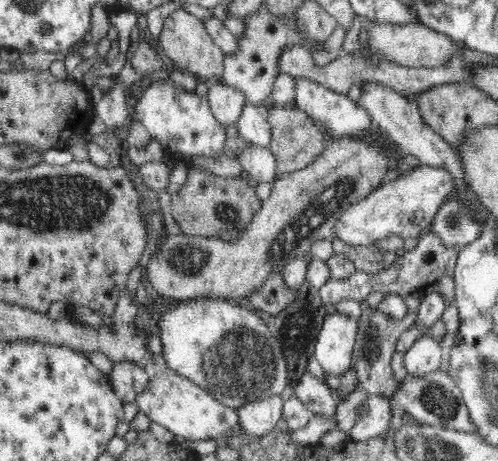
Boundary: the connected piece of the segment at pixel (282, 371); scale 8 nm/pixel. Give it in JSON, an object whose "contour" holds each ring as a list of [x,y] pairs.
{"contour":[[[196,297],[166,311],[158,326],[168,366],[207,389],[222,404],[238,409],[250,401],[284,392],[288,382],[286,359],[258,314],[226,300]]]}

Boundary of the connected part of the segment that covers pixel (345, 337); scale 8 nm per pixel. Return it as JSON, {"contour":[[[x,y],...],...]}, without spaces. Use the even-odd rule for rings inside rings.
{"contour":[[[341,313],[327,314],[318,332],[315,357],[324,372],[340,373],[352,365],[357,320]]]}

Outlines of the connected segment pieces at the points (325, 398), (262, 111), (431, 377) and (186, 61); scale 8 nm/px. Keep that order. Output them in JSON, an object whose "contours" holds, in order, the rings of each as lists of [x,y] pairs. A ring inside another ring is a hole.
{"contours":[[[[308,370],[299,379],[294,394],[311,414],[320,412],[323,416],[330,417],[336,412],[337,404],[332,398],[332,391]]],[[[246,101],[237,127],[242,138],[258,146],[269,146],[271,126],[267,119],[268,110],[264,104]]],[[[444,369],[429,372],[421,377],[406,375],[390,400],[392,418],[388,429],[398,428],[402,421],[402,414],[414,414],[420,422],[429,425],[436,425],[440,428],[452,428],[456,431],[464,431],[474,436],[479,436],[479,429],[475,428],[474,420],[467,411],[463,401],[463,394],[458,385],[452,380]]],[[[183,9],[176,10],[164,20],[159,42],[164,54],[171,58],[176,66],[193,73],[196,77],[198,76],[198,79],[204,78],[204,80],[216,80],[216,83],[224,83],[221,73],[224,70],[223,60],[226,54],[212,41],[202,20],[198,20]]]]}

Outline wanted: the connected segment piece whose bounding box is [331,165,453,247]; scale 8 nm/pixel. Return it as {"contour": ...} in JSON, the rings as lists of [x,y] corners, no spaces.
{"contour":[[[435,166],[414,167],[395,180],[380,185],[366,198],[342,212],[332,228],[331,238],[339,238],[349,246],[368,247],[377,241],[386,240],[392,234],[404,240],[421,235],[427,231],[434,214],[444,204],[444,196],[448,196],[452,188],[453,178],[447,170]]]}

